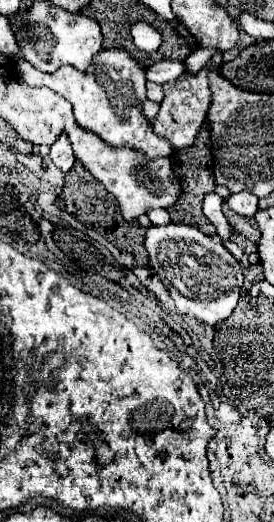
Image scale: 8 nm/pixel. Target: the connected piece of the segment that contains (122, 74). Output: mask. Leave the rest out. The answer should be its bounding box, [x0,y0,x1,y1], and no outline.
[17,48,173,158]

